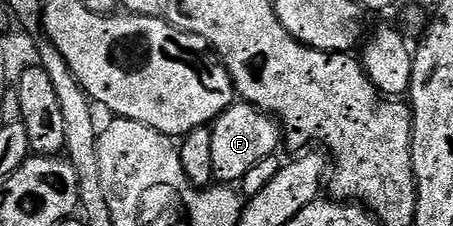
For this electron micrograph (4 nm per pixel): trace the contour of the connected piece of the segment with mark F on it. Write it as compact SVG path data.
M233 104L211 123L212 151L216 182L220 184L243 183L246 172L258 164L258 160L271 158L282 146L282 127L271 114L260 110L257 106Z

